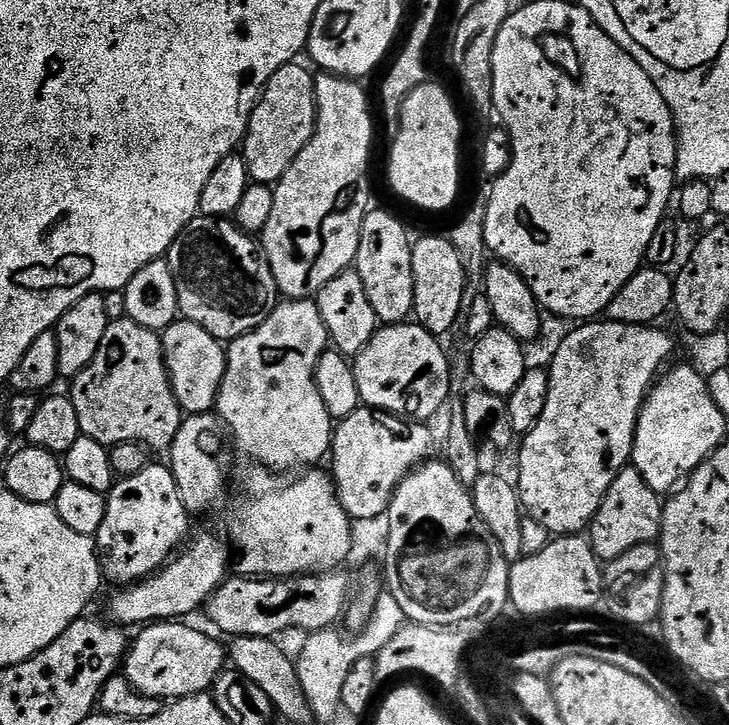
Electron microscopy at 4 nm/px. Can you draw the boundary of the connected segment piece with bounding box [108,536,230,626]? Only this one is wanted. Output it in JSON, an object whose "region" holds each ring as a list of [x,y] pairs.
{"region":[[[200,536],[196,541],[194,540],[175,559],[165,564],[147,580],[116,590],[108,608],[112,611],[111,619],[117,625],[147,626],[153,622],[172,622],[177,618],[188,618],[191,612],[196,612],[199,608],[201,611],[207,605],[212,593],[229,575],[230,548],[223,539],[220,541],[216,536]]]}

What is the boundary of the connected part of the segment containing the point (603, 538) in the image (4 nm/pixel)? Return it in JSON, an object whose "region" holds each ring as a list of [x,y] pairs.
{"region":[[[631,466],[623,468],[614,478],[602,506],[594,514],[590,525],[590,543],[592,553],[601,562],[616,560],[626,550],[634,550],[634,546],[650,544],[660,539],[660,523],[664,517],[664,504],[661,497],[638,474],[638,470]]]}

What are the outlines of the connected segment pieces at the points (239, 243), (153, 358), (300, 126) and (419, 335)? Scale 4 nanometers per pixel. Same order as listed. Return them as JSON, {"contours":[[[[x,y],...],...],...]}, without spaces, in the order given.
{"contours":[[[[197,215],[172,243],[166,257],[178,290],[180,316],[202,326],[202,330],[221,342],[231,342],[247,332],[253,332],[259,324],[266,322],[278,303],[276,279],[268,265],[268,258],[264,255],[263,247],[252,240],[255,239],[237,228],[231,219]]],[[[127,318],[111,321],[93,361],[75,376],[70,386],[70,399],[74,402],[74,410],[78,410],[78,426],[83,435],[105,446],[135,442],[149,450],[171,449],[182,419],[180,403],[174,398],[160,336],[146,326],[138,326],[138,322]]],[[[300,62],[282,66],[265,86],[242,145],[249,181],[275,186],[282,174],[290,170],[294,158],[302,154],[306,142],[310,142],[316,129],[316,76],[313,69],[308,68],[303,68]]],[[[419,322],[385,324],[377,327],[374,338],[366,342],[364,349],[352,360],[354,382],[358,382],[358,394],[367,407],[378,412],[407,418],[412,422],[428,422],[436,411],[448,403],[450,394],[450,356],[444,353],[441,341],[425,330]]]]}

